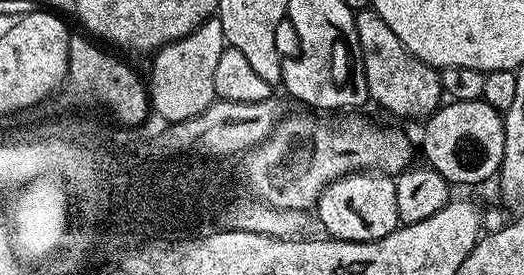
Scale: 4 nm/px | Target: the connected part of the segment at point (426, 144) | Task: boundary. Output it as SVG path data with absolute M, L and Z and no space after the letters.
M477 99L476 101L446 101L439 106L438 110L433 115L429 116L425 120L426 132L422 135L422 149L420 145L420 151L426 154L425 162L429 166L435 167L440 174L446 178L446 182L451 185L457 185L457 183L482 183L485 179L493 180L498 174L498 169L502 165L502 158L504 157L504 115L503 112L492 109L492 105L488 105L484 100Z

